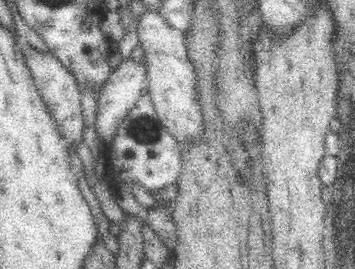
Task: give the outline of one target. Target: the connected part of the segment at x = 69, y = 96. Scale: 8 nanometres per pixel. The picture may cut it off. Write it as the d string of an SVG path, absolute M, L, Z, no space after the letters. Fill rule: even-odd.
M28 43L22 44L21 50L38 94L46 104L50 115L55 119L61 136L67 143L79 145L83 141L82 135L86 125L82 109L81 91L76 78L58 61L58 58L52 52L38 51Z

